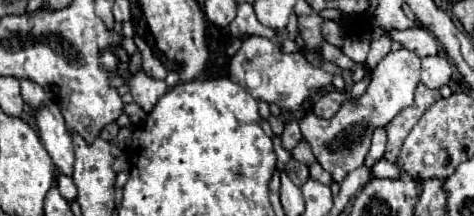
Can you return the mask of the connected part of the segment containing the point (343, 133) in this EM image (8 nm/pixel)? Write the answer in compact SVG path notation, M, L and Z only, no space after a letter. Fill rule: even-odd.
M402 48L398 52L390 52L384 60L378 62L378 66L372 72L368 90L360 98L346 100L334 118L324 120L314 114L306 114L300 120L302 136L310 144L318 164L332 176L334 182L342 184L350 172L364 166L364 158L370 150L374 128L386 126L402 108L414 102L414 88L418 86L418 82L420 82L420 58L414 52ZM352 132L354 132L354 148L352 148Z

